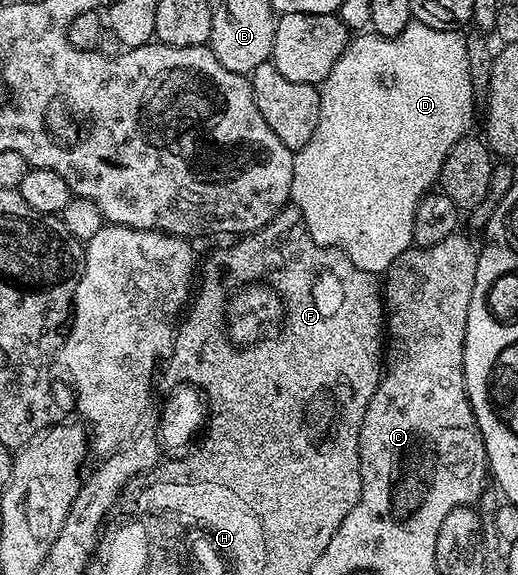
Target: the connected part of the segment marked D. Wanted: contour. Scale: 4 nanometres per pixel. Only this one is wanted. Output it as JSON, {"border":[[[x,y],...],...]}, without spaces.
{"border":[[[413,20],[396,37],[381,37],[375,31],[364,31],[353,36],[347,49],[334,63],[330,75],[319,86],[320,90],[320,122],[314,127],[314,135],[310,135],[310,143],[306,147],[295,150],[294,179],[292,180],[291,204],[299,209],[304,226],[310,231],[314,243],[329,245],[332,249],[340,249],[358,267],[367,273],[387,274],[406,250],[413,248],[414,219],[420,201],[433,192],[440,180],[442,163],[446,155],[463,137],[469,136],[472,116],[476,113],[478,98],[471,89],[470,70],[466,57],[467,39],[463,32],[455,29],[435,29],[426,27],[420,21]]]}

